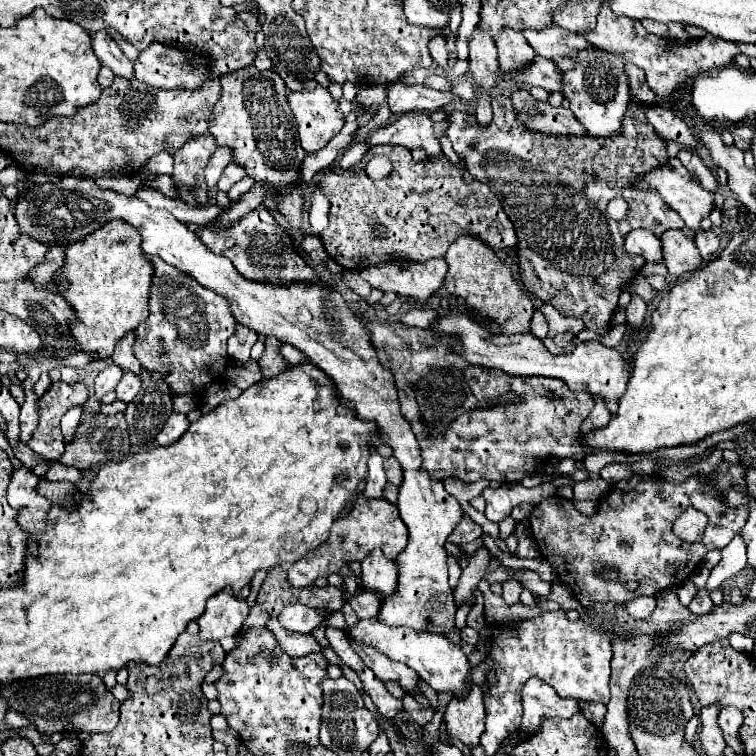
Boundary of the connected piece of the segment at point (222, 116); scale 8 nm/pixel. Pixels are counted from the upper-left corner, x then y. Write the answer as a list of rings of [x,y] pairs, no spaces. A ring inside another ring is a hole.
[[[254,65],[238,69],[236,73],[226,73],[224,77],[220,77],[222,83],[222,97],[218,99],[218,103],[212,109],[210,115],[210,127],[208,131],[216,137],[218,145],[228,145],[234,149],[234,157],[236,163],[244,165],[248,175],[254,177],[254,181],[258,185],[266,185],[266,187],[274,187],[280,193],[274,197],[278,201],[280,211],[286,215],[286,219],[290,221],[290,225],[294,229],[300,229],[300,213],[302,213],[302,195],[296,189],[292,189],[292,185],[296,183],[296,173],[302,165],[302,159],[306,155],[306,151],[300,147],[298,141],[298,129],[296,129],[296,119],[292,117],[288,99],[286,99],[286,83],[284,79],[276,73],[276,71],[258,71]]]

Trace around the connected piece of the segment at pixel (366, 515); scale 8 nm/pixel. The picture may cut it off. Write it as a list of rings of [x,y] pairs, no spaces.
[[[360,493],[350,513],[334,521],[328,541],[320,549],[312,551],[304,561],[296,561],[292,567],[288,567],[288,583],[294,587],[308,587],[318,577],[330,577],[352,561],[360,563],[372,549],[382,549],[388,559],[396,561],[396,557],[404,551],[406,543],[408,527],[400,519],[398,507],[386,499],[368,499],[364,497],[364,493]]]

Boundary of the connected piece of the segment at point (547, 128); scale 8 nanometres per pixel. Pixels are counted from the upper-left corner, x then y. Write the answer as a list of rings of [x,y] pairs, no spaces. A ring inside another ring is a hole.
[[[526,89],[510,95],[518,121],[532,131],[550,135],[586,135],[574,113],[564,107],[552,107],[548,101],[536,101]]]

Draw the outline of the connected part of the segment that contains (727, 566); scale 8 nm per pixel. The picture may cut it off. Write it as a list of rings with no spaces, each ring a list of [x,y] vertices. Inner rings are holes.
[[[734,537],[724,549],[721,550],[722,559],[712,569],[712,589],[720,587],[726,579],[734,577],[746,567],[746,545],[742,537]]]

